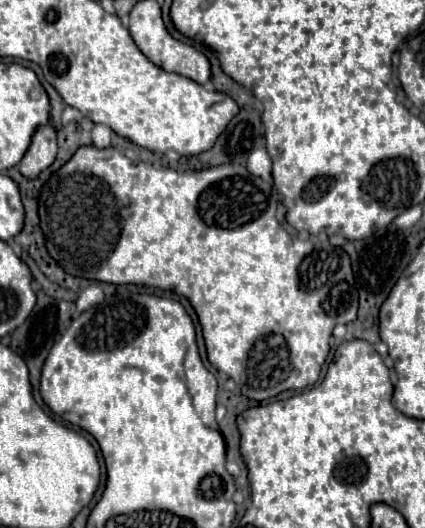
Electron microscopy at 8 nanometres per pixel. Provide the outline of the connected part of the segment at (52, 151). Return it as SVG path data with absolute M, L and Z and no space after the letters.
M46 123L36 129L32 143L26 155L20 161L20 173L26 177L36 177L46 169L56 157L56 129L52 123Z

